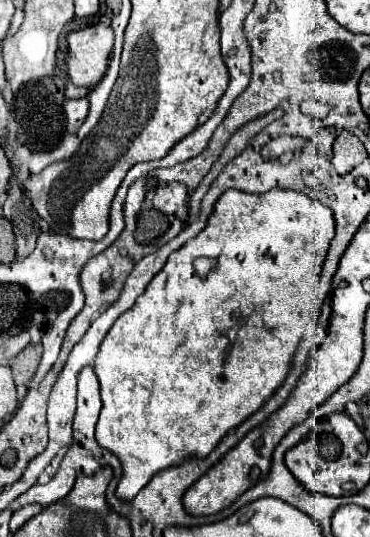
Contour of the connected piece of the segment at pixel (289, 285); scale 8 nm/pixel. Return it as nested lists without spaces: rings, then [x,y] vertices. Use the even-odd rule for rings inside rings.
[[[228,189],[216,201],[214,213],[208,219],[206,229],[202,233],[198,233],[194,239],[190,239],[184,247],[174,251],[168,257],[164,269],[150,281],[150,285],[136,299],[136,303],[124,315],[118,317],[118,321],[112,325],[112,329],[104,337],[104,341],[100,345],[100,351],[96,355],[96,361],[94,361],[94,373],[100,381],[100,395],[102,395],[102,411],[100,411],[100,419],[96,423],[96,441],[102,449],[108,449],[110,453],[114,453],[122,463],[124,473],[122,473],[120,485],[116,489],[118,499],[132,501],[138,495],[138,491],[162,469],[180,465],[186,459],[194,459],[194,457],[204,459],[206,455],[210,455],[210,451],[218,445],[218,441],[228,431],[238,427],[246,417],[250,417],[254,411],[258,411],[270,399],[270,395],[276,393],[276,389],[282,385],[282,381],[286,379],[286,375],[290,371],[296,347],[298,347],[298,343],[304,335],[306,325],[312,319],[312,307],[314,307],[314,299],[316,299],[314,293],[316,293],[316,287],[318,287],[318,281],[320,281],[320,271],[322,271],[322,265],[324,265],[324,257],[328,253],[328,247],[330,247],[332,239],[334,239],[332,211],[326,205],[322,205],[322,203],[318,203],[318,201],[298,193],[298,191],[272,189],[272,191],[262,193],[262,195],[250,195],[250,193],[242,193],[242,191],[236,191],[236,189]],[[198,257],[216,259],[216,267],[210,269],[204,279],[198,277],[198,273],[194,269],[194,259],[198,259]],[[252,313],[258,313],[264,319],[260,337],[254,337],[254,339],[246,337],[244,341],[236,341],[236,343],[230,343],[228,339],[222,339],[222,331],[226,327],[232,327],[242,319],[248,319]]]

